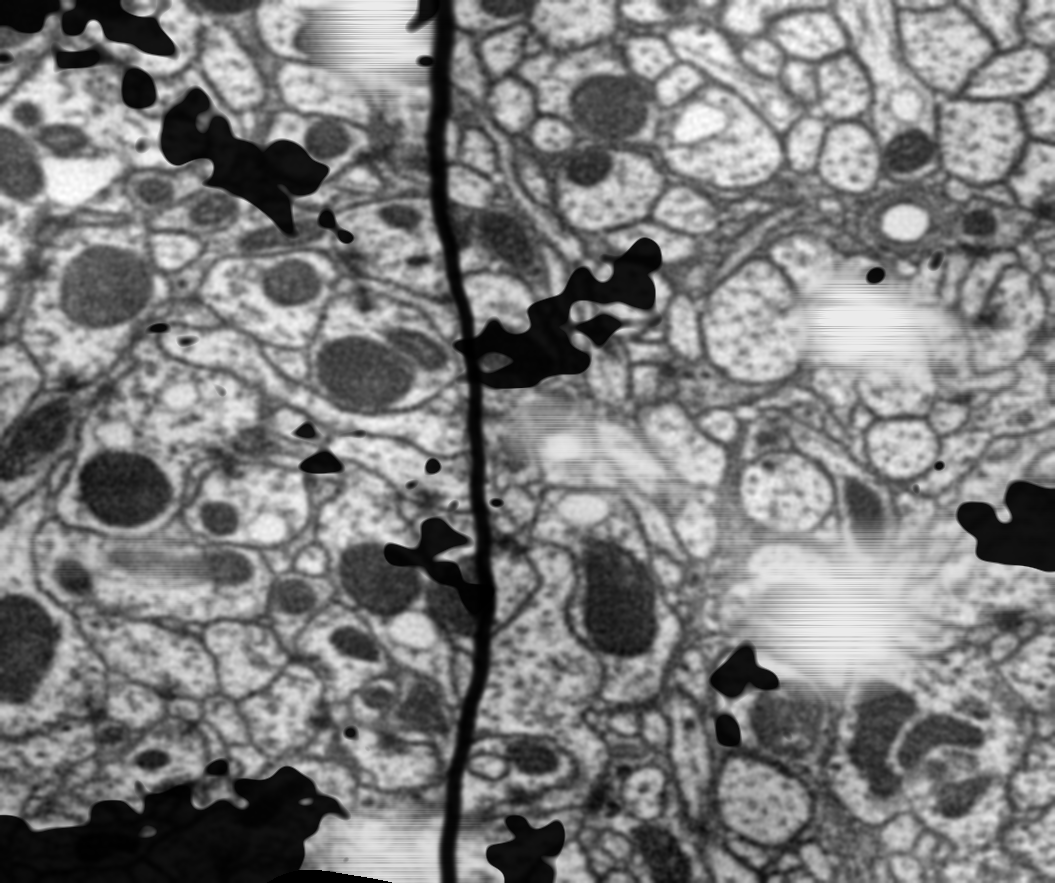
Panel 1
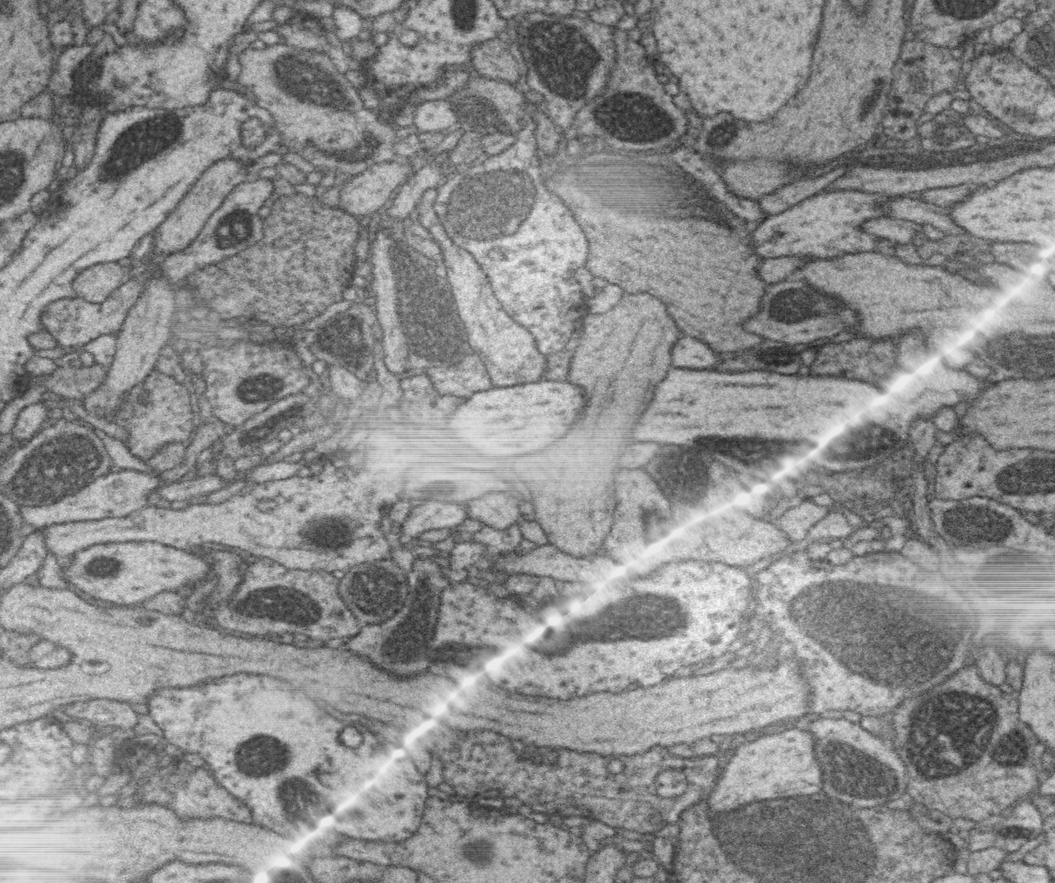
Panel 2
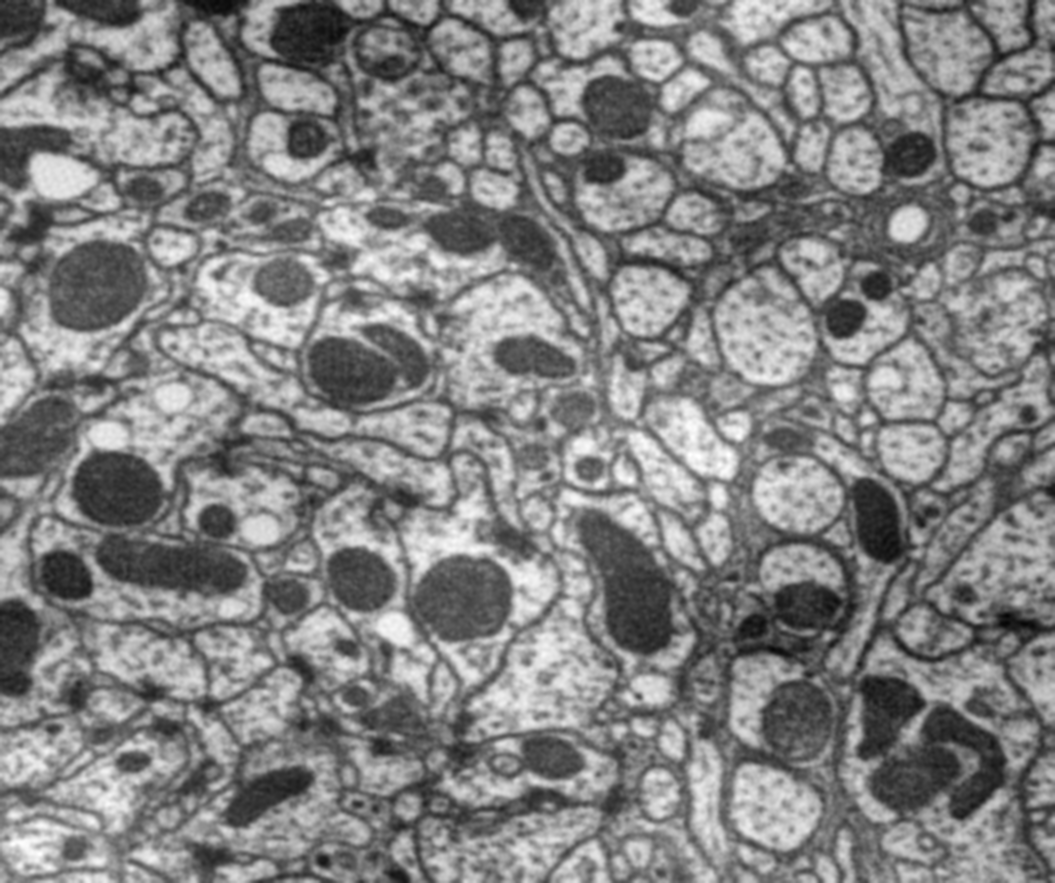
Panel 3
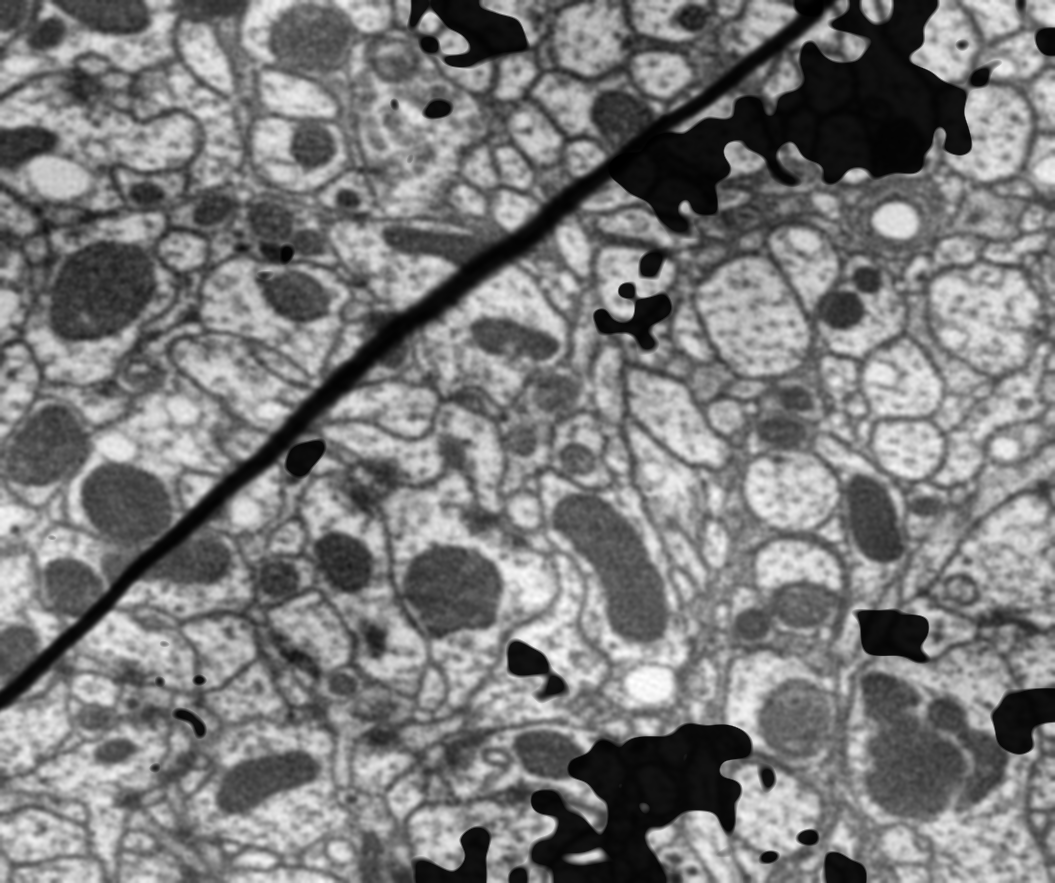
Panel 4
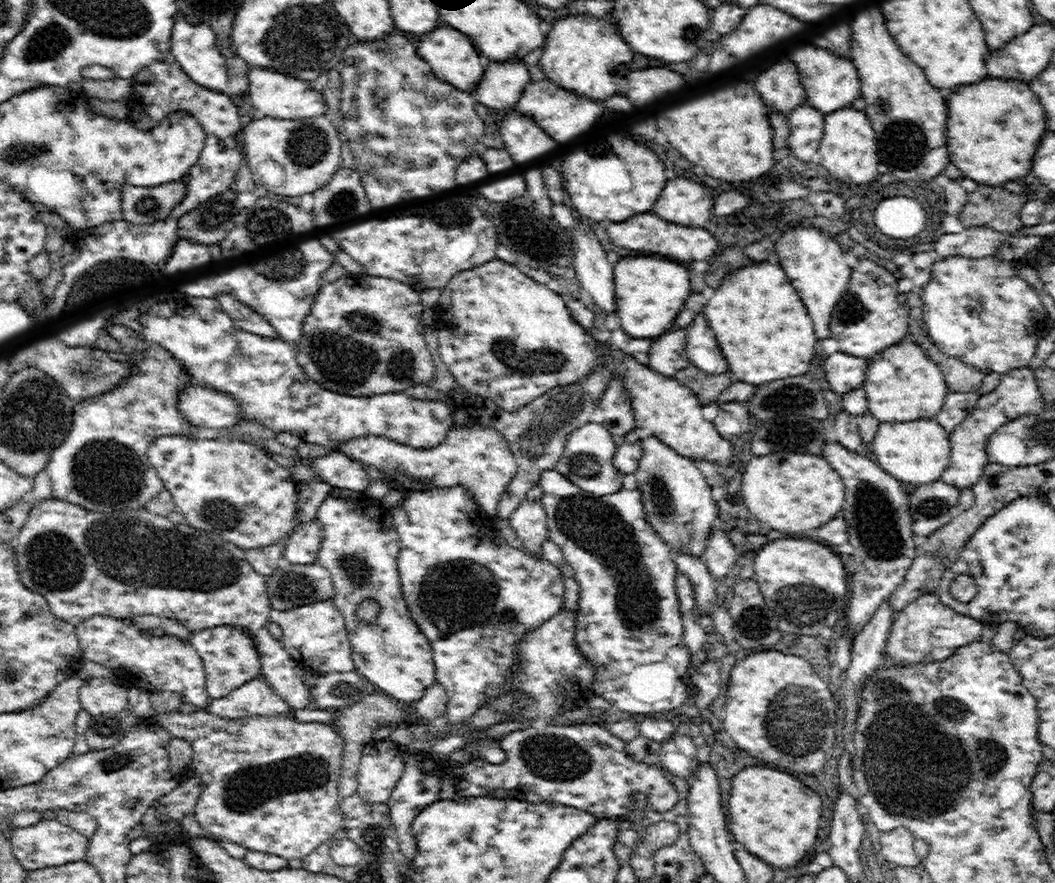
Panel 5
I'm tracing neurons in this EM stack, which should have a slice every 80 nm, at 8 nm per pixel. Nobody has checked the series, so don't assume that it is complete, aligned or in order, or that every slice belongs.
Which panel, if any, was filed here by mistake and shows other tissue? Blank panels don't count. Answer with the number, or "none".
2

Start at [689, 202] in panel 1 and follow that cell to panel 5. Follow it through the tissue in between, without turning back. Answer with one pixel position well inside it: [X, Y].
[684, 202]

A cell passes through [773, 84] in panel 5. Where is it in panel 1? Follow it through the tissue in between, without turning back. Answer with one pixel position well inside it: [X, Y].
[799, 76]

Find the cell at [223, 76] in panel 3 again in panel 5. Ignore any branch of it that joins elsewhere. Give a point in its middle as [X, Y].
[194, 47]

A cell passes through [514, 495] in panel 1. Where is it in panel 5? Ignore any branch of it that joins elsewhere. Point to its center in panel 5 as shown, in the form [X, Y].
[530, 521]

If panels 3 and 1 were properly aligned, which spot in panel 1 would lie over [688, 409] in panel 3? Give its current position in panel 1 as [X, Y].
[671, 409]

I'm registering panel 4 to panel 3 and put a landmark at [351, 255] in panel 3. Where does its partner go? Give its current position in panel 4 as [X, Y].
[366, 273]

